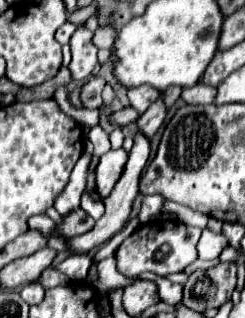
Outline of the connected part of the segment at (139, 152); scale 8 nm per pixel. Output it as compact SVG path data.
M139 134L139 136L135 136L135 146L133 146L133 150L129 152L127 166L125 166L125 170L123 170L123 174L121 174L115 190L111 192L111 196L105 198L105 214L103 214L103 218L97 220L97 224L95 224L95 228L93 228L91 232L87 232L87 234L83 234L83 236L69 238L69 252L71 252L71 254L87 254L87 252L91 252L93 248L97 248L99 244L103 244L105 240L109 240L111 236L115 236L115 234L123 228L123 224L125 224L127 218L129 218L131 204L133 204L133 200L135 200L137 192L139 192L139 176L141 176L141 170L143 170L145 164L147 164L147 158L149 158L149 140Z

